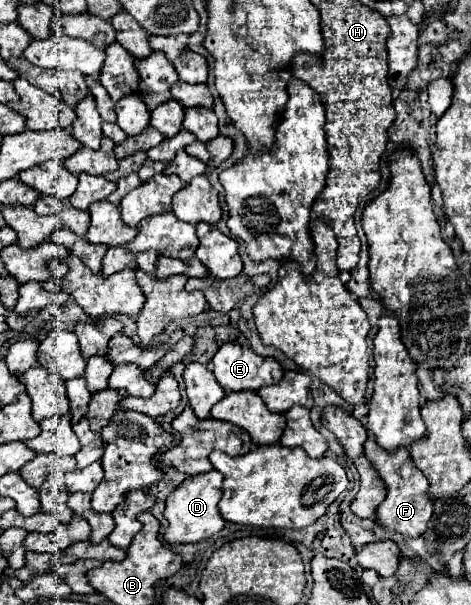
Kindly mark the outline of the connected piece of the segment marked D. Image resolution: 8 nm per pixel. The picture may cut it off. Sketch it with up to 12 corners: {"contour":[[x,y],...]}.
{"contour":[[222,474],[188,476],[166,498],[164,540],[196,544],[226,524]]}

